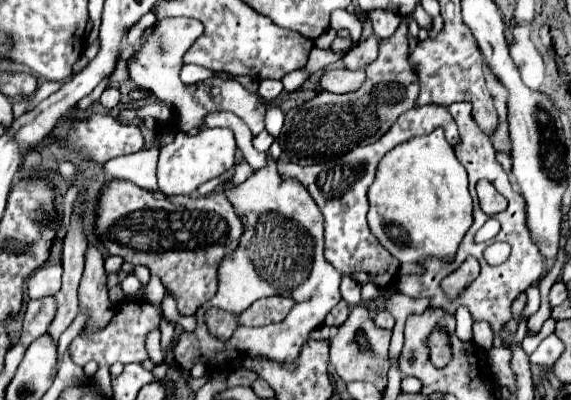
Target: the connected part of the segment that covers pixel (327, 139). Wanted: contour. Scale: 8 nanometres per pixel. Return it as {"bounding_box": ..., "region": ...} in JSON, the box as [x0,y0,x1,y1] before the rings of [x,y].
{"bounding_box":[277,23,419,165],"region":[[[403,23],[397,27],[393,37],[381,39],[379,57],[371,65],[365,67],[365,73],[367,73],[367,79],[357,91],[343,93],[343,95],[321,91],[311,101],[303,103],[301,107],[293,107],[285,115],[285,125],[283,125],[281,137],[277,141],[283,149],[283,157],[287,161],[293,161],[297,165],[317,165],[321,161],[333,161],[333,157],[341,157],[341,153],[349,153],[349,149],[353,149],[353,145],[367,145],[367,143],[379,141],[393,127],[393,123],[397,121],[397,117],[401,113],[415,107],[419,85],[417,85],[417,73],[409,61],[407,27],[403,27]]]}

